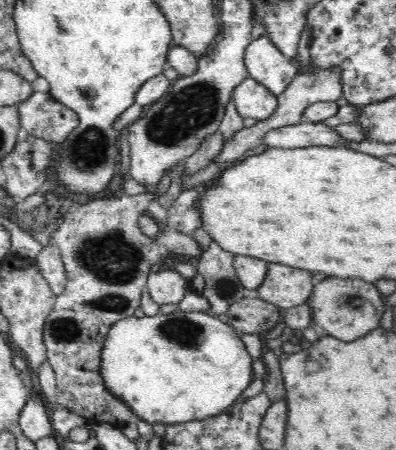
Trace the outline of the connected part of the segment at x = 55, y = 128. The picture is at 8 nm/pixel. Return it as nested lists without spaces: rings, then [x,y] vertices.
[[[31,91],[28,98],[17,103],[20,126],[32,136],[36,136],[54,145],[68,139],[79,124],[74,109],[52,96],[52,93]]]

